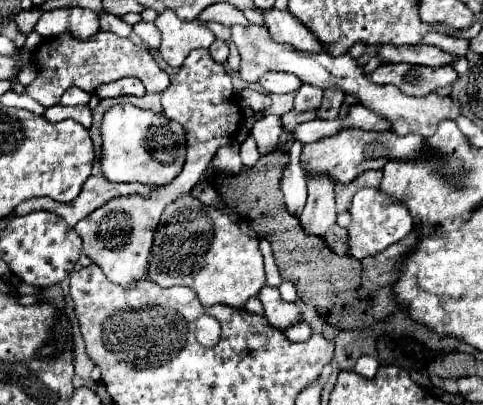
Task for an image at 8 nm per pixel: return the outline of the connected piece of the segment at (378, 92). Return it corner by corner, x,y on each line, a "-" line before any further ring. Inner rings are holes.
234,25
232,27
232,41
236,43
242,63
240,63
240,77
248,83
258,83
260,75
272,73
272,71
284,71
292,73
302,79
302,83
314,85
322,91
326,89
342,89
346,95
354,95
366,109
382,115
386,121
390,121
390,131
396,135
424,135
426,139
434,135
436,127
444,119
458,119
462,115
462,105
454,97
442,97
442,95
426,95
426,97
408,97
402,95
398,87
392,85
376,85
370,81
370,77
362,71
362,67
350,57
350,55
340,55
332,57
328,53
304,53
294,49
292,45
286,43
276,43
266,27
262,25

